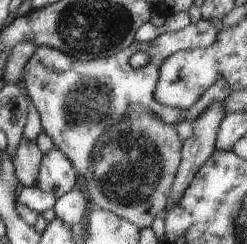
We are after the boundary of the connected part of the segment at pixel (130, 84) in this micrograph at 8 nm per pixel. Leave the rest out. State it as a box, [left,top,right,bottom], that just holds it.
[21,19,231,178]

